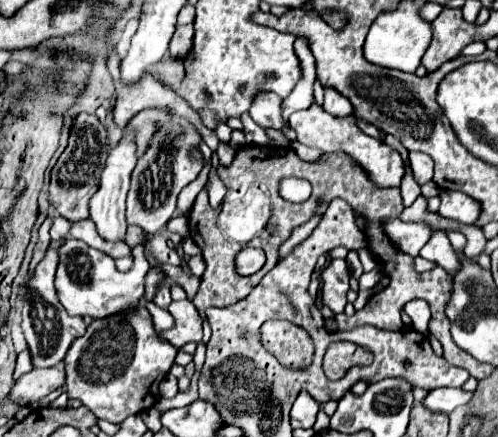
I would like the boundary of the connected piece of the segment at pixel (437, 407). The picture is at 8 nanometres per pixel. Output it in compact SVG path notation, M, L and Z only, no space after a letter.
M440 387L440 389L432 389L428 391L428 395L424 397L422 405L430 411L442 411L442 413L452 413L456 407L466 405L472 399L470 391L464 389L448 389L448 387Z

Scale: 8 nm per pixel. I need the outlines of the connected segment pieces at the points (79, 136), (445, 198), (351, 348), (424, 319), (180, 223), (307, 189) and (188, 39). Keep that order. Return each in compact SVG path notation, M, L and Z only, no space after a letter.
M78 113L70 129L68 147L56 161L52 169L52 181L50 181L50 203L68 221L80 221L88 217L88 201L94 195L94 191L98 191L98 179L102 171L98 167L104 167L108 153L110 147L108 147L104 123L96 115Z
M442 191L440 199L442 199L442 205L438 213L442 217L456 219L460 223L476 223L480 219L482 203L478 203L476 199L470 199L460 191Z
M337 342L328 347L323 358L323 370L328 379L340 379L350 367L370 365L373 358L371 352L352 342Z
M414 299L404 306L404 311L412 317L412 327L420 333L428 333L428 321L430 321L430 307L423 299Z
M184 216L172 218L167 223L167 228L172 232L178 233L180 236L183 236L189 232L188 219Z
M290 177L290 179L284 179L280 185L280 195L292 203L306 201L310 197L310 193L312 193L312 185L306 179Z
M182 25L176 27L176 33L170 41L170 55L172 57L186 57L190 47L192 47L192 39L194 39L194 27L192 25Z

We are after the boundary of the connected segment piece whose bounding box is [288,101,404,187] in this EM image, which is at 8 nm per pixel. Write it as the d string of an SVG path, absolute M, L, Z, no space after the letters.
M314 101L306 111L298 111L298 115L294 115L288 123L296 129L298 141L302 145L316 147L316 149L322 149L326 153L344 151L344 153L348 153L354 161L358 161L370 173L372 181L378 187L394 187L394 185L400 185L402 175L404 175L404 163L402 163L400 153L394 151L392 147L388 147L384 141L374 139L374 137L366 135L364 131L360 131L358 121L354 119L354 115L334 117L334 115L326 113L324 107Z

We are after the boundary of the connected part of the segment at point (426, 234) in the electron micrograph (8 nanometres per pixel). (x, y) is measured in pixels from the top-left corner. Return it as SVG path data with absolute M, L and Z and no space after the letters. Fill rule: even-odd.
M390 219L386 223L388 237L400 247L404 253L416 257L418 251L426 245L432 235L432 229L426 223L404 223L400 219Z

